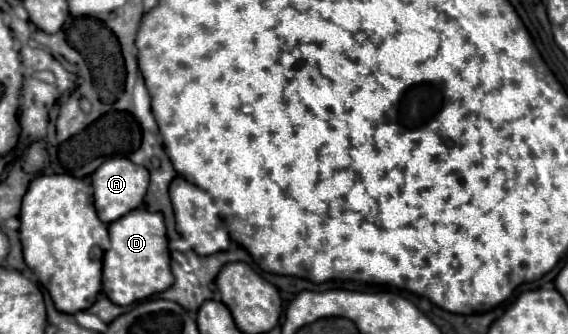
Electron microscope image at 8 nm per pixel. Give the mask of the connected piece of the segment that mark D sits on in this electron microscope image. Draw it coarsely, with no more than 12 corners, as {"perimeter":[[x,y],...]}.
{"perimeter":[[163,214],[111,224],[103,292],[119,306],[173,284]]}

